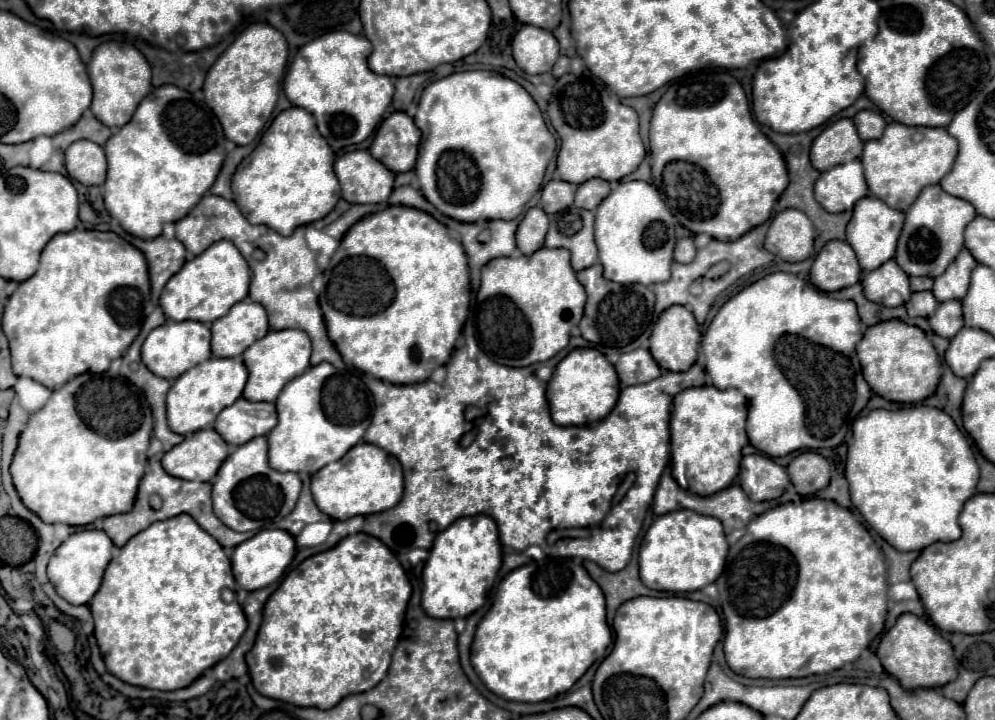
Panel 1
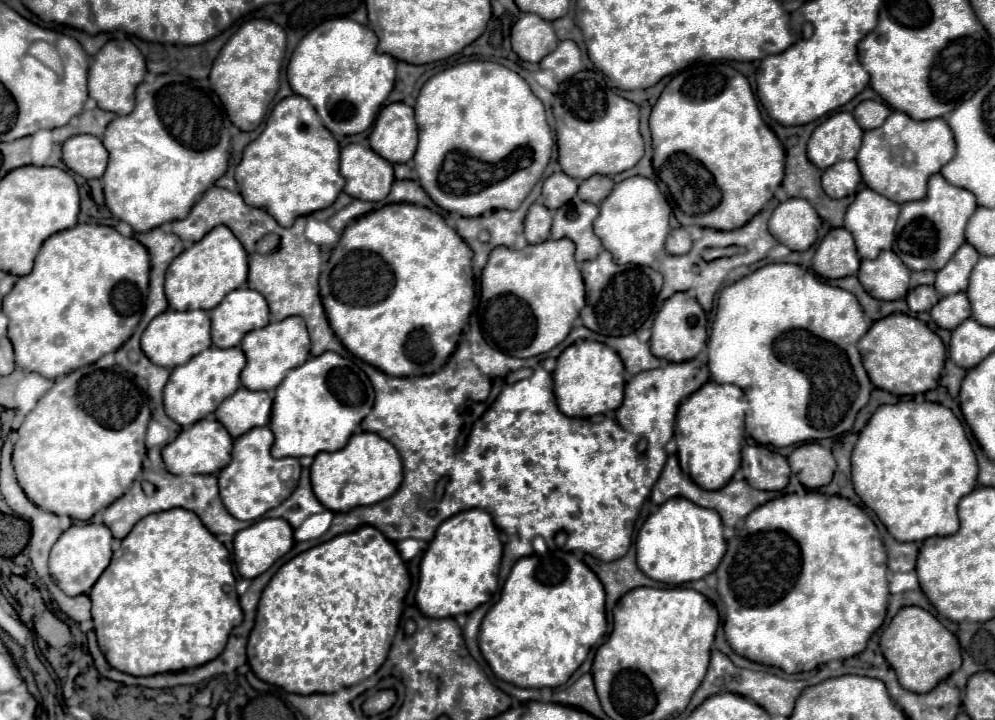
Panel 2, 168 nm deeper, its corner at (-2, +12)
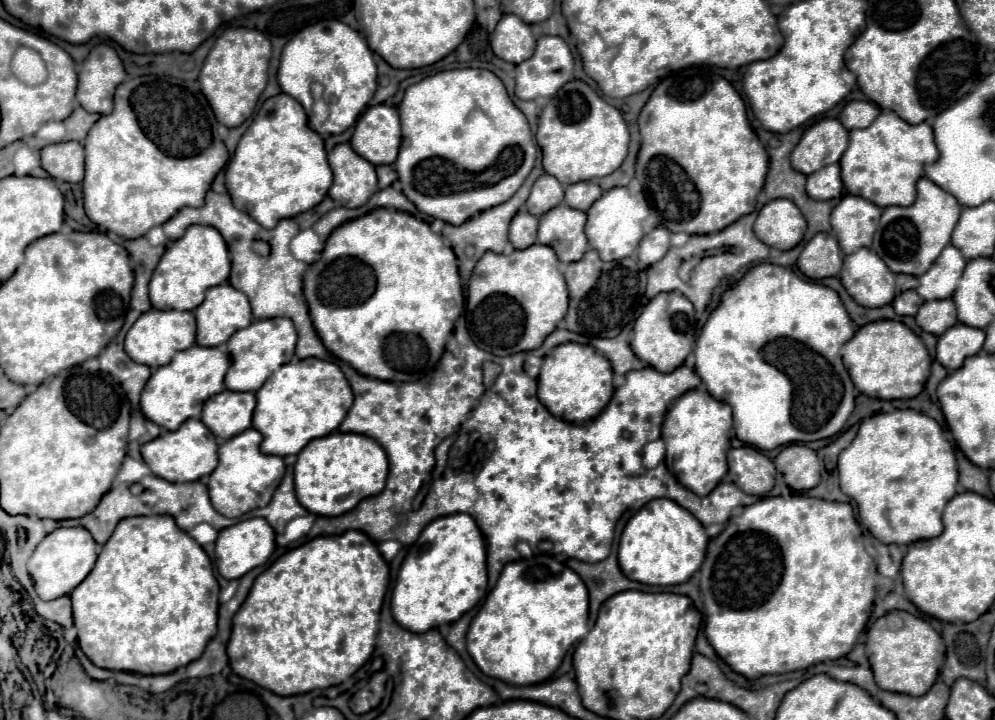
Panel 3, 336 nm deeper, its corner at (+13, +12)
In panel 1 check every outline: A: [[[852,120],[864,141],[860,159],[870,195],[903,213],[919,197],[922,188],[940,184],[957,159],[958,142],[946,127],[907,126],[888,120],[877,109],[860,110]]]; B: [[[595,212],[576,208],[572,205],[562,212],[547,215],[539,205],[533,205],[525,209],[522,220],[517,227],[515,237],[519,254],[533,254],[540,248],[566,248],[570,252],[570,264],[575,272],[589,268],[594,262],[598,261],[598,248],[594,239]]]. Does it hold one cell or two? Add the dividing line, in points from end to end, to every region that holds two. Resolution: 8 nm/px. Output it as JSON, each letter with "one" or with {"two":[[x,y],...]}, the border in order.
{"A":{"two":[[889,120],[878,138],[864,141]]},"B":{"two":[[548,215],[549,221],[543,240],[544,246]]}}

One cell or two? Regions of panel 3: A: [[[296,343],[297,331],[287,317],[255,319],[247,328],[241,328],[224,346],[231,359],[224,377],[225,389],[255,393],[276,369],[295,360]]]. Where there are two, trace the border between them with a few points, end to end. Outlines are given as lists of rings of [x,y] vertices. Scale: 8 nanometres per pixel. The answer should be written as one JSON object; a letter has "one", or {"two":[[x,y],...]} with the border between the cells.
{"A":"one"}

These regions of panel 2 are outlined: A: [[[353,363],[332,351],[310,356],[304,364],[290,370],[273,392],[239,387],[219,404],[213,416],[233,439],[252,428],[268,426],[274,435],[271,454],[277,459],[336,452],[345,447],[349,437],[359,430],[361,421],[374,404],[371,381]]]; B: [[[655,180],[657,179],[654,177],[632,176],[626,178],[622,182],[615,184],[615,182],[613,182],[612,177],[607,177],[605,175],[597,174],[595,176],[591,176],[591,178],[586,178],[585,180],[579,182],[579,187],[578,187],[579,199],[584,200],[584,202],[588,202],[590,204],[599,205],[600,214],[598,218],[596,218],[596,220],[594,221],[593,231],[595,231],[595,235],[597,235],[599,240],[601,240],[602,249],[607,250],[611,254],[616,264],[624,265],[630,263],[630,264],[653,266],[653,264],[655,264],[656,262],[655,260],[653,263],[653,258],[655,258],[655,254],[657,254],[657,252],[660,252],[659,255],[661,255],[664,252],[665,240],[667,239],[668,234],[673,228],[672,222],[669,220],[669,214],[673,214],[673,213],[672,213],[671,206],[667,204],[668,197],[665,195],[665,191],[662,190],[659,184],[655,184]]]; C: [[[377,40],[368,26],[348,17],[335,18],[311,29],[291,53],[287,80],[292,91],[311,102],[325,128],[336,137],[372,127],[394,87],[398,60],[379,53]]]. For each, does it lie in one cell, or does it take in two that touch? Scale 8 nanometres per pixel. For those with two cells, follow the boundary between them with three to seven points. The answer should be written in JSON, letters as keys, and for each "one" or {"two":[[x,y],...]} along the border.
{"A":{"two":[[273,392],[270,409],[268,425]]},"B":{"two":[[615,184],[610,194],[599,205]]},"C":"one"}

